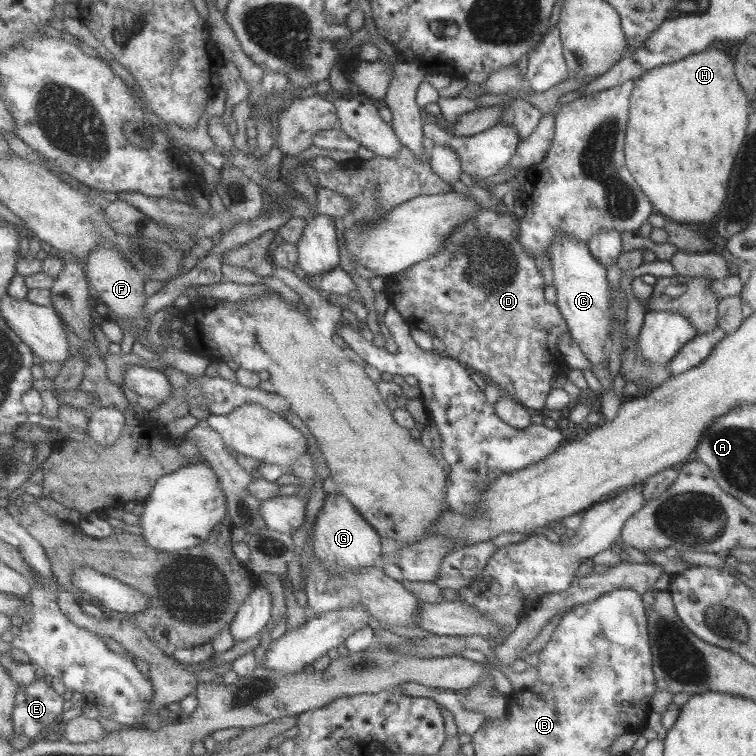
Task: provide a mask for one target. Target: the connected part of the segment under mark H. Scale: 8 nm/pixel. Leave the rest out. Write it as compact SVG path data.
M708 49L697 54L692 54L677 60L669 62L665 65L655 66L655 68L646 70L640 77L636 79L636 85L631 91L629 97L628 122L625 130L624 142L624 164L627 171L635 180L639 191L645 194L645 197L651 203L653 211L661 214L667 220L675 222L684 222L685 224L705 224L705 222L713 222L716 214L719 213L723 200L725 200L725 192L727 192L727 182L729 182L729 172L735 160L735 154L739 150L739 146L743 143L748 124L748 114L751 111L751 104L746 96L742 93L741 86L735 80L733 63L729 56L718 49Z

